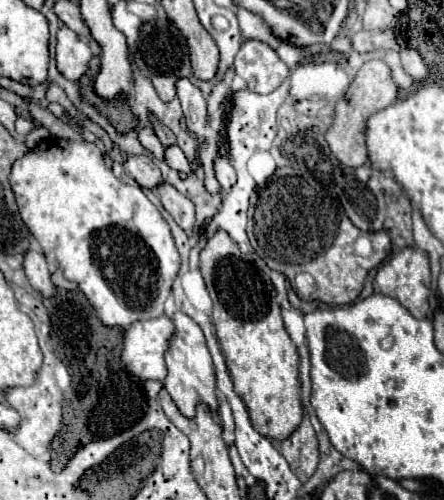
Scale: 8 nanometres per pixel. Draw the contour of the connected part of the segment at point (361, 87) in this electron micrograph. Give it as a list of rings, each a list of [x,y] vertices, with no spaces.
[[[369,61],[361,67],[345,97],[335,107],[333,127],[327,131],[327,141],[335,157],[347,167],[359,167],[369,161],[369,149],[365,149],[365,121],[377,113],[377,109],[385,109],[397,99],[397,85],[391,79],[389,67],[383,61]]]

